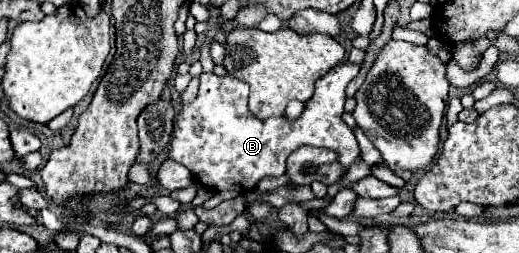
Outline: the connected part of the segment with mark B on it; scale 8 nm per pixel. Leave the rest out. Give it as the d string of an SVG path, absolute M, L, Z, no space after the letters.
M345 62L319 78L315 94L305 104L301 118L293 122L285 116L273 116L267 120L255 118L248 106L247 83L233 76L219 78L215 74L201 74L199 96L195 102L185 104L177 114L177 130L167 158L187 166L195 180L211 190L231 190L231 186L253 190L261 178L281 176L287 156L303 144L325 146L337 152L343 168L349 168L359 160L359 146L353 130L341 116L345 112L345 88L357 72L359 66Z

